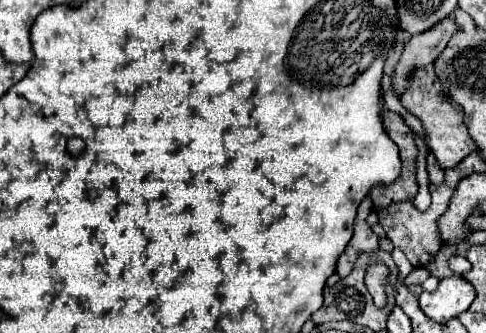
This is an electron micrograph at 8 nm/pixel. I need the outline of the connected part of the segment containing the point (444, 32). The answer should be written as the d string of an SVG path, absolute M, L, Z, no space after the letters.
M447 16L445 20L437 22L433 28L411 36L403 48L399 66L393 76L393 90L397 94L403 94L405 86L407 86L407 74L419 66L435 62L435 58L445 50L447 42L457 32L459 32L457 22L453 20L453 16Z

